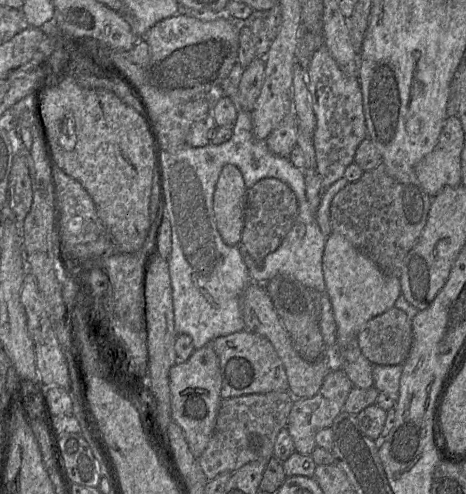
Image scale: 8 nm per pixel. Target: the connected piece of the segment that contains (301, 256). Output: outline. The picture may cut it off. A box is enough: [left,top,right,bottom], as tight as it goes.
[239,201,327,292]

